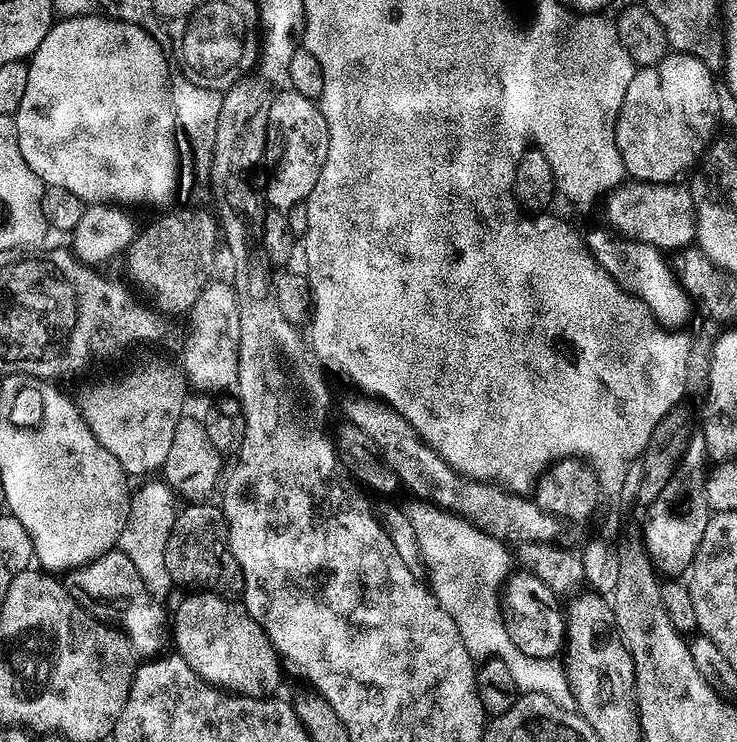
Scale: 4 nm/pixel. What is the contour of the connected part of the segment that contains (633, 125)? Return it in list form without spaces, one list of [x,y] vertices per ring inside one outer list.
[[[669,51],[657,64],[637,67],[616,114],[618,154],[631,179],[671,184],[708,151],[720,116],[720,96],[712,76],[713,69],[685,52]]]

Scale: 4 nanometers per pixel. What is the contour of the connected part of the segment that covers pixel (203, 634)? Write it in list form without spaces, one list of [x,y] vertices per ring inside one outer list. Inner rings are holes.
[[[203,590],[185,595],[182,606],[171,613],[170,636],[176,639],[178,655],[208,684],[237,696],[268,698],[279,693],[282,657],[243,603]]]

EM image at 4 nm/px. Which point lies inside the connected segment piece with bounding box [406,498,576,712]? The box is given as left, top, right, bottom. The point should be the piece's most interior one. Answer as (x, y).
(466, 567)

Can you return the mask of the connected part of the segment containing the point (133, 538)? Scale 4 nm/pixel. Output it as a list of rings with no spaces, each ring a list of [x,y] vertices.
[[[163,479],[152,480],[142,485],[137,492],[135,489],[128,501],[128,516],[124,520],[118,545],[118,551],[134,562],[142,582],[146,582],[148,593],[161,602],[174,586],[170,570],[166,570],[166,542],[170,542],[170,530],[174,526],[177,511],[178,497]]]

